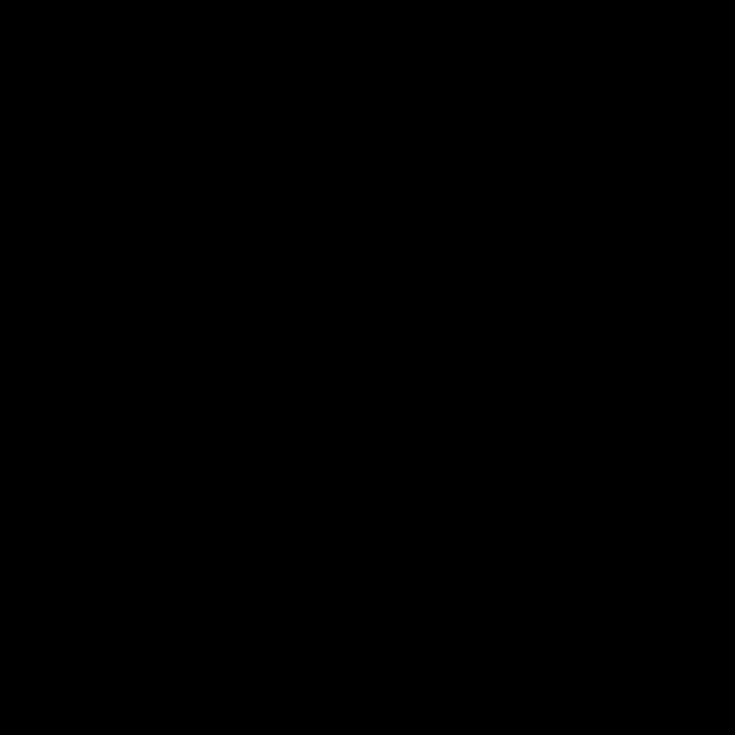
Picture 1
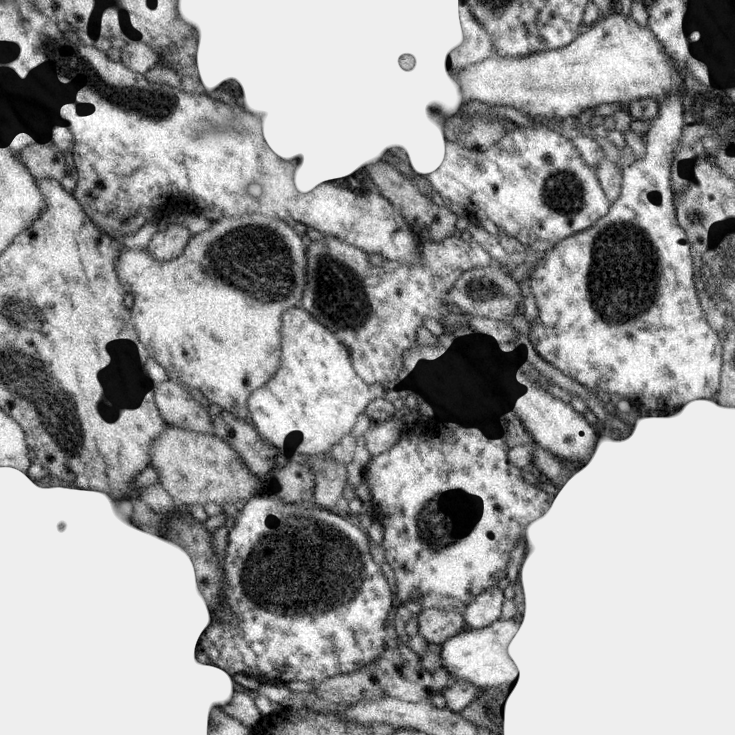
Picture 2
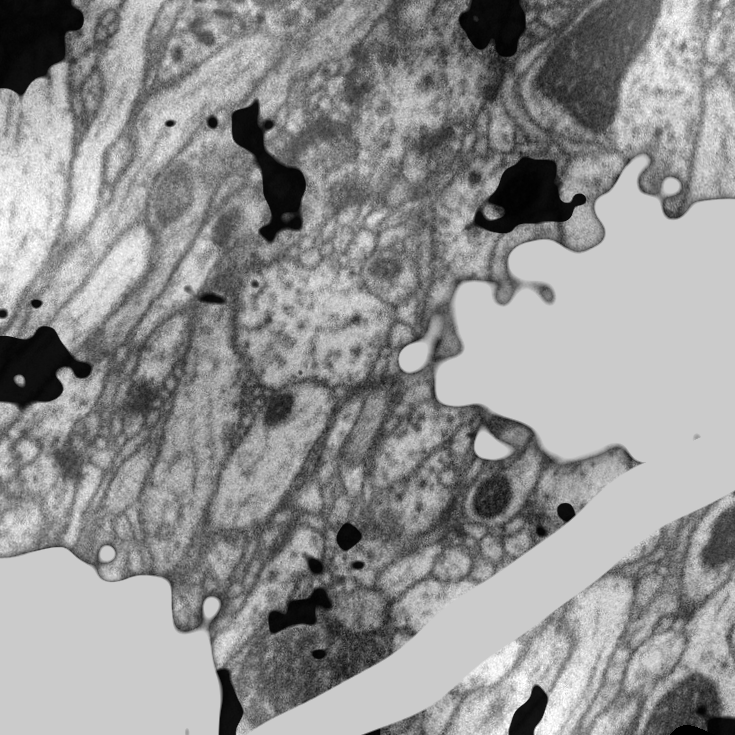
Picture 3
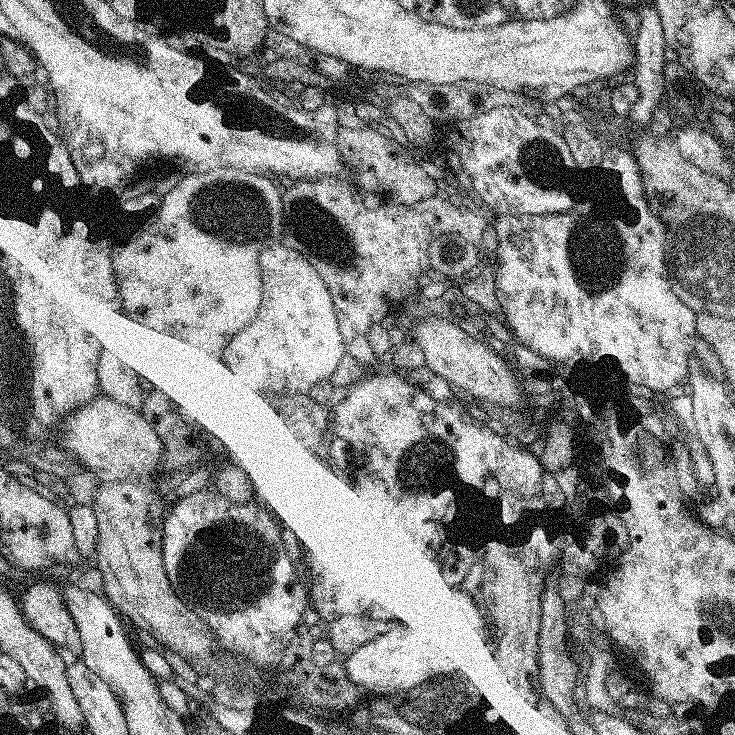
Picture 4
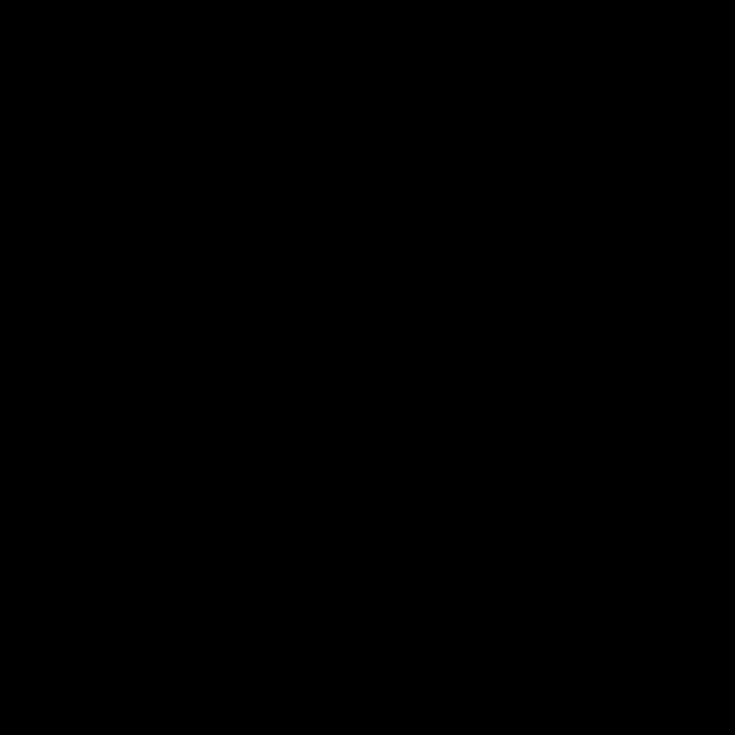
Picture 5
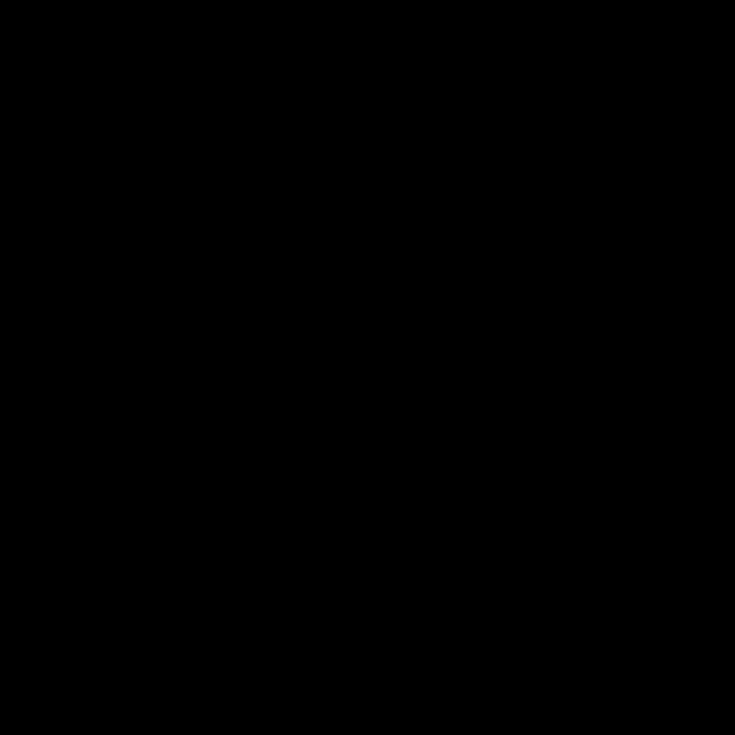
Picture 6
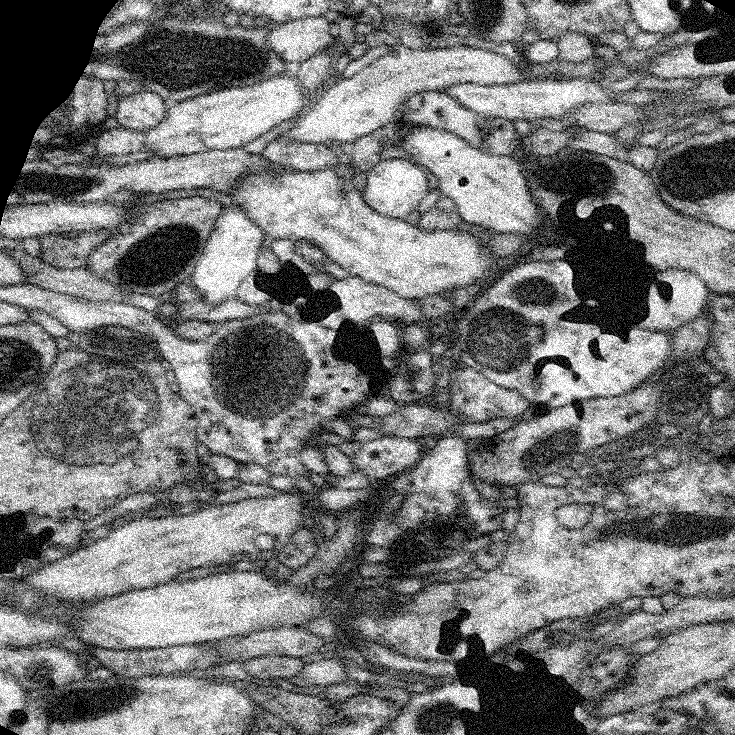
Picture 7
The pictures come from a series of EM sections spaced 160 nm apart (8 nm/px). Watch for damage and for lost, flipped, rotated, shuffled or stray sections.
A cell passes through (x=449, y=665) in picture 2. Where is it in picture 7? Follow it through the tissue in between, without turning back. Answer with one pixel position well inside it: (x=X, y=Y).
(x=228, y=255)

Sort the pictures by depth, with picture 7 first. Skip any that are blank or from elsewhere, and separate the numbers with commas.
7, 3, 4, 2

